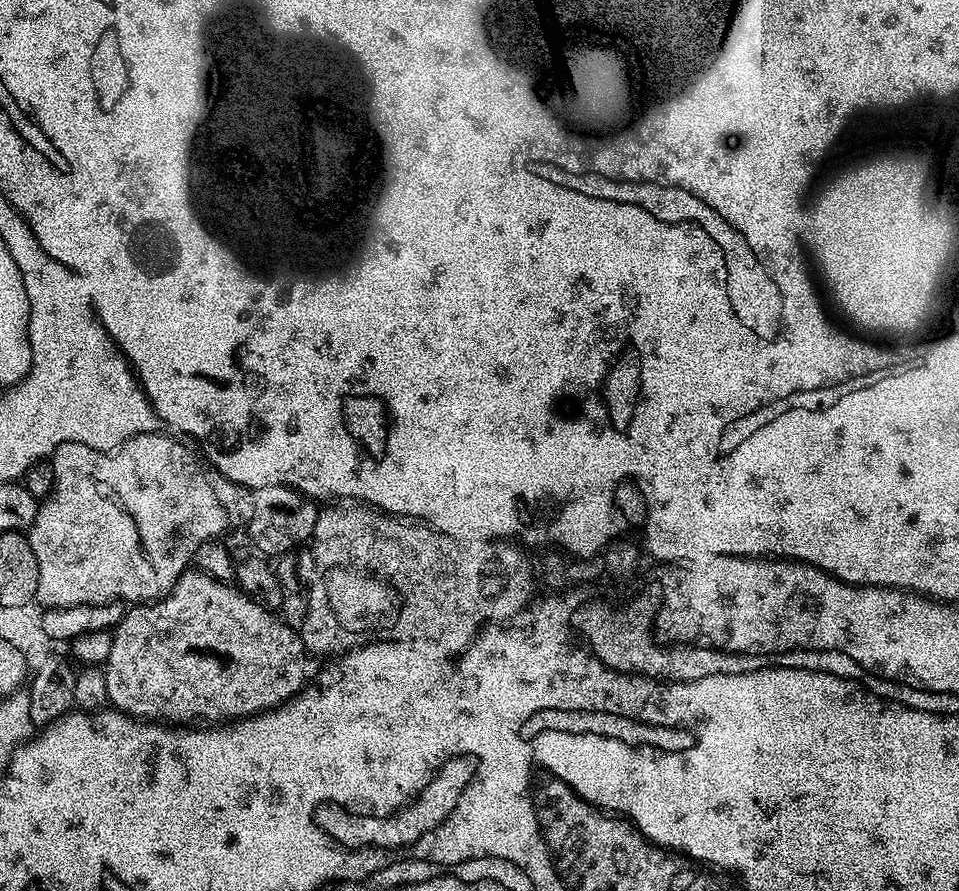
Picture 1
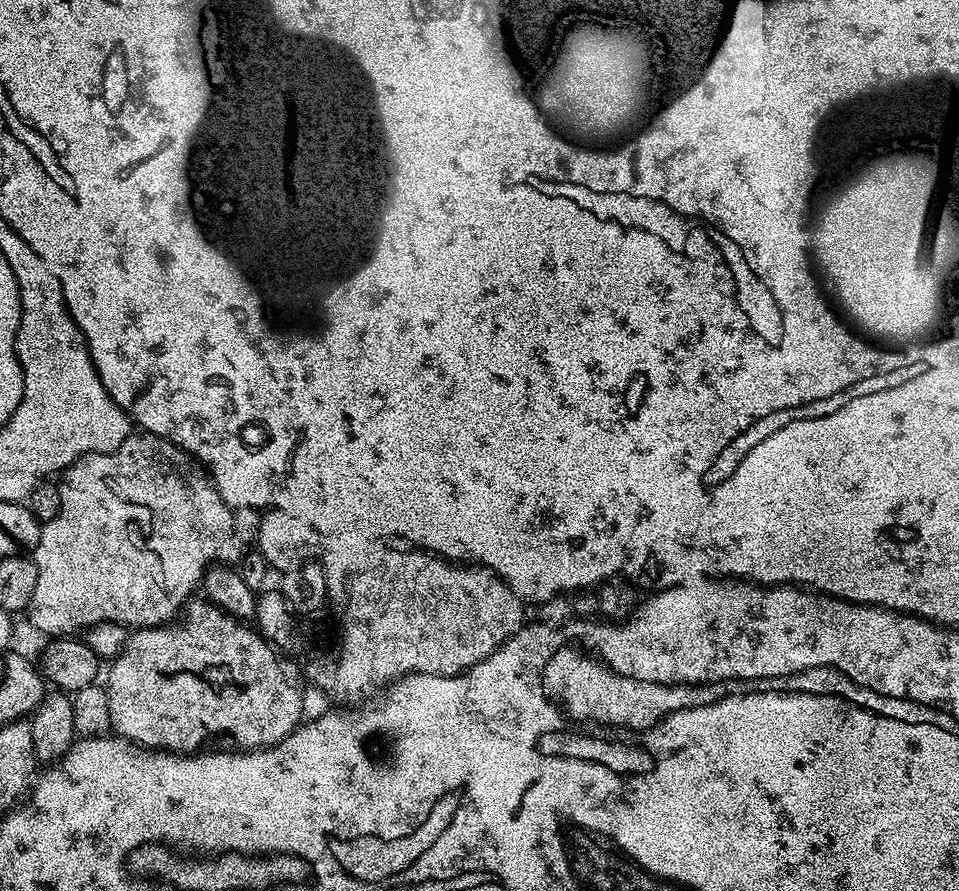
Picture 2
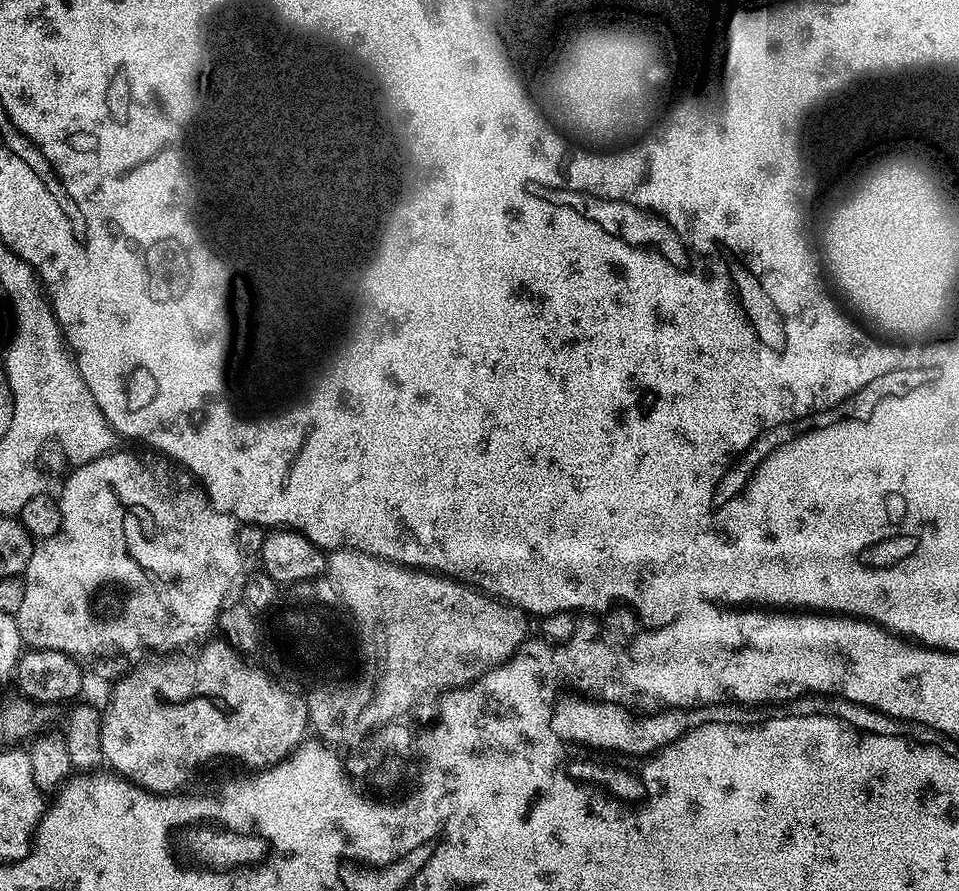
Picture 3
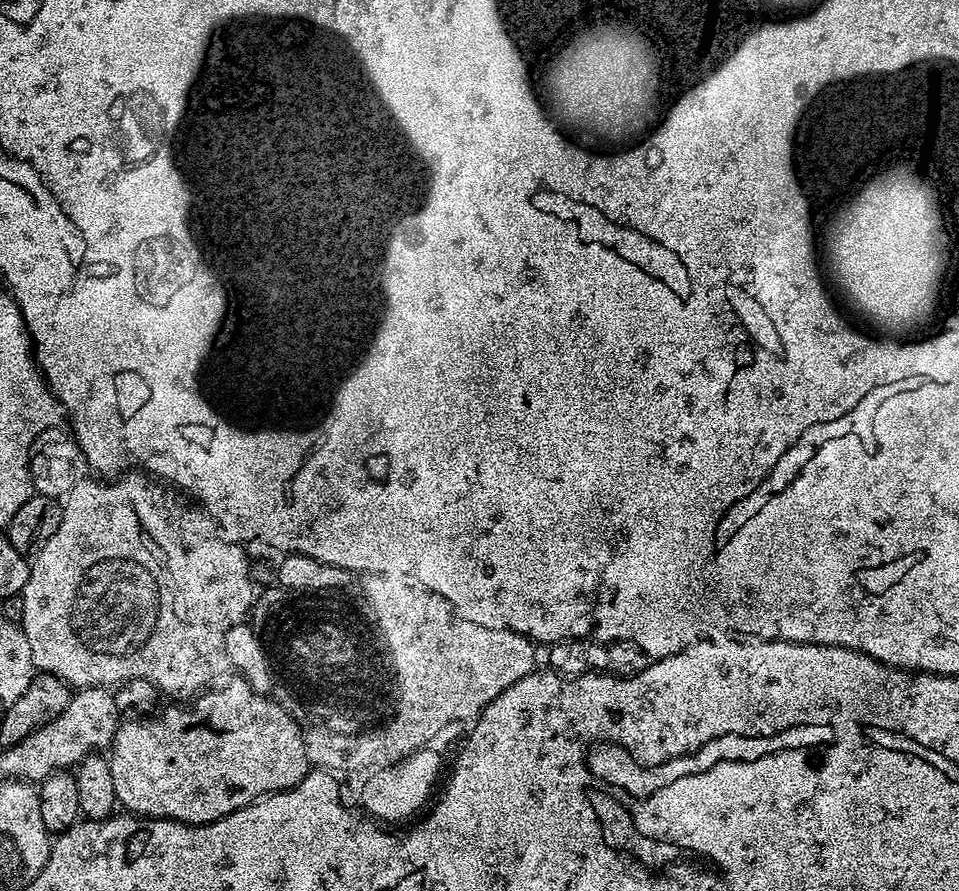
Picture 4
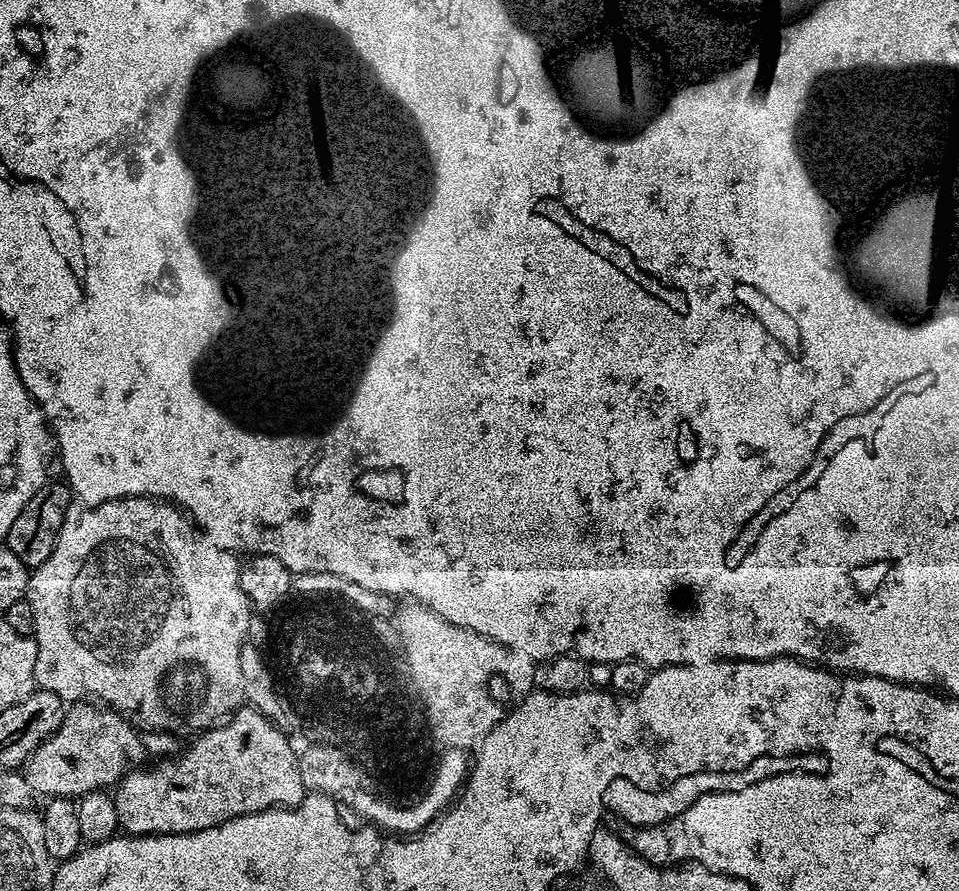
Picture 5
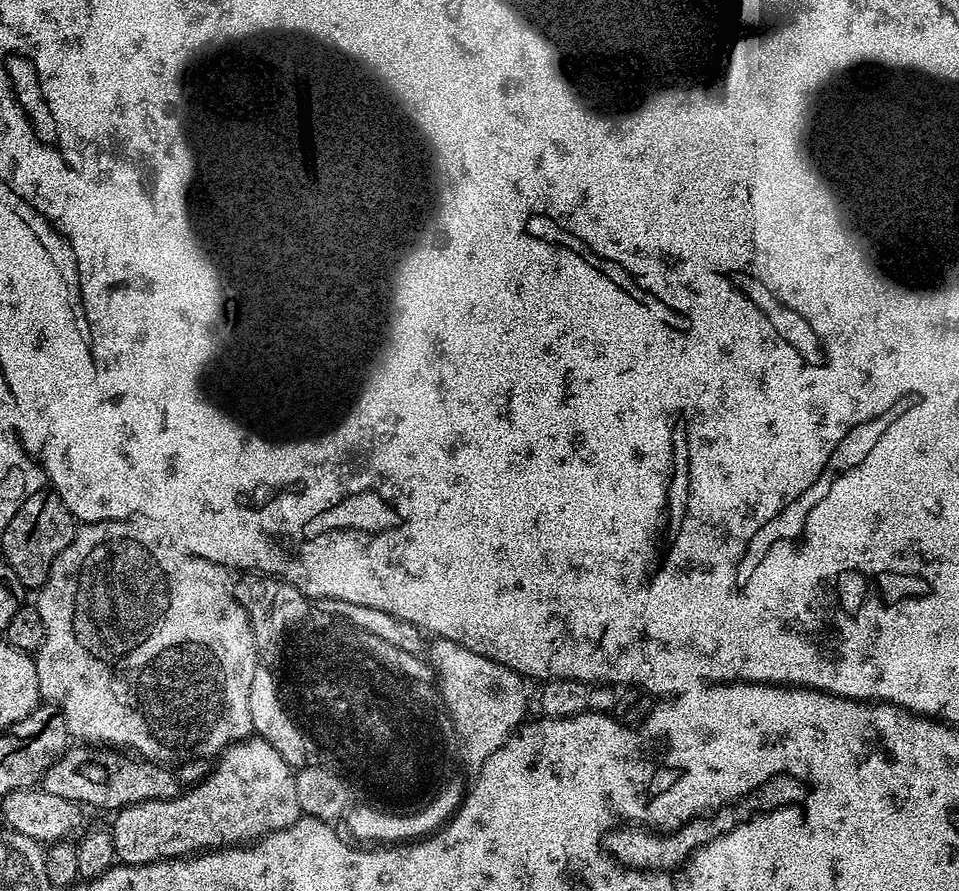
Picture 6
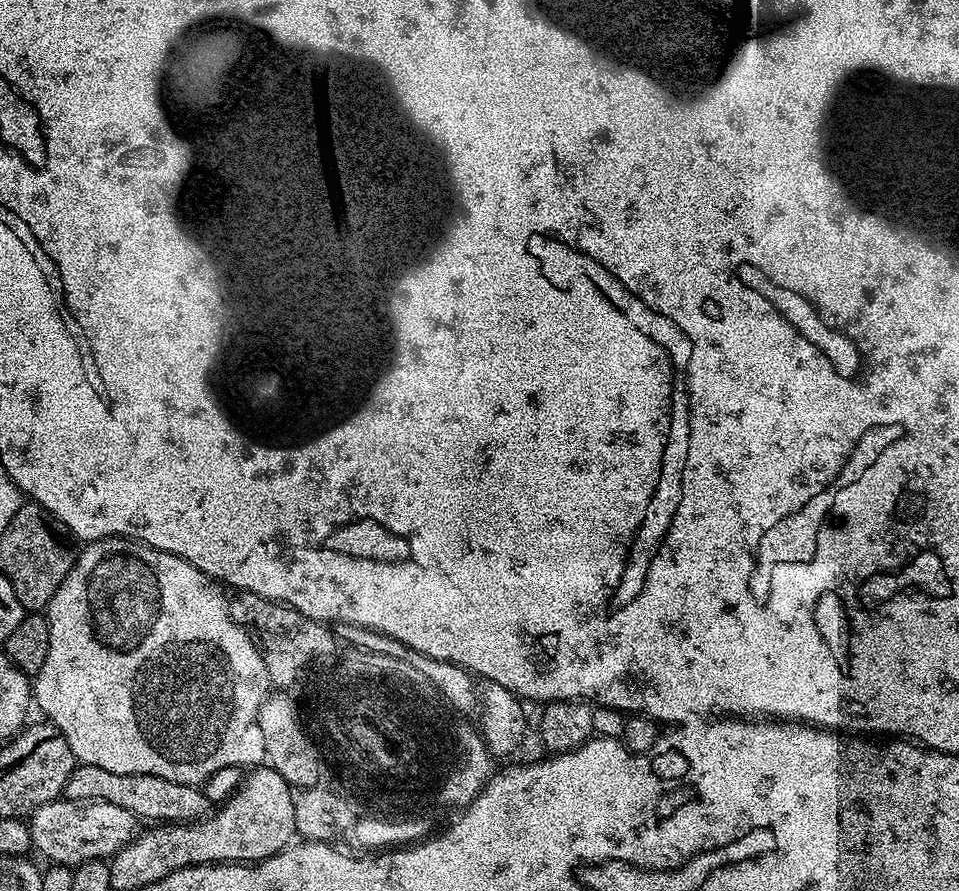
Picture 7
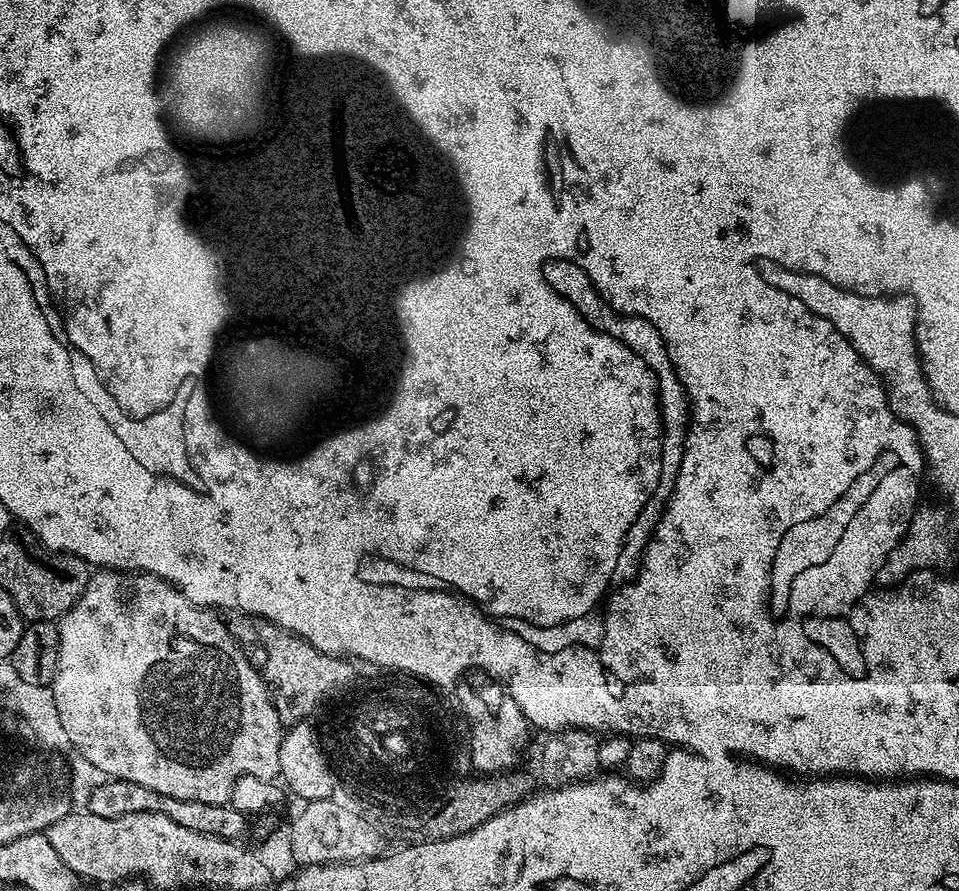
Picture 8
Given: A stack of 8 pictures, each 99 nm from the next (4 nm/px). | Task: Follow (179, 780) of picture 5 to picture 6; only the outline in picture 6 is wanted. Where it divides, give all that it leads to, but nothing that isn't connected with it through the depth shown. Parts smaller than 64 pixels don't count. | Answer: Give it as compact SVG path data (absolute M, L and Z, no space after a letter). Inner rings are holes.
M253 735L247 740L232 744L220 753L215 764L216 772L210 773L208 780L194 785L189 792L187 789L172 800L138 802L115 813L116 821L110 824L110 831L119 863L153 864L159 860L187 858L218 848L243 846L272 832L289 828L294 821L301 819L302 813L295 789L296 772L262 737Z

